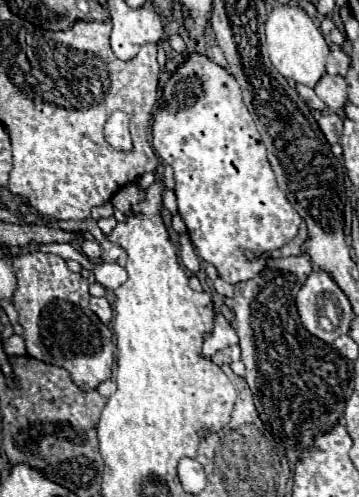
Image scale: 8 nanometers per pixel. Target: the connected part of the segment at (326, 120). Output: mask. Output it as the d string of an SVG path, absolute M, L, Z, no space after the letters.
M324 113L320 119L318 119L318 125L326 137L326 141L330 145L338 143L338 137L342 133L342 117L336 115L336 113Z

